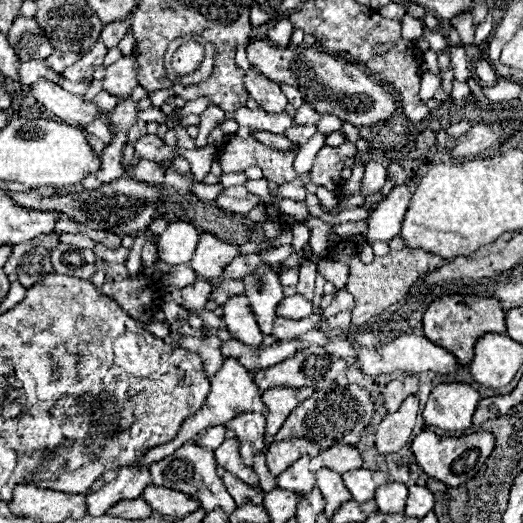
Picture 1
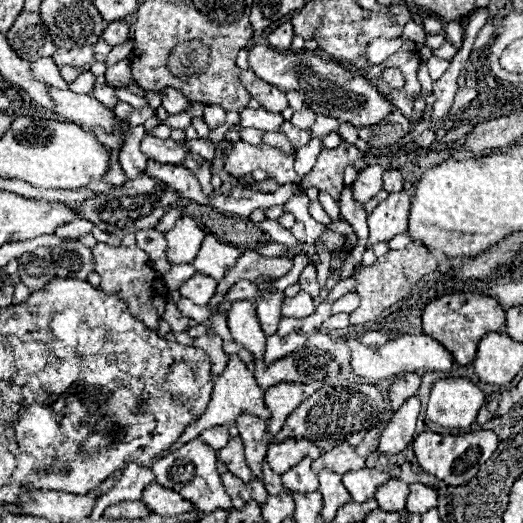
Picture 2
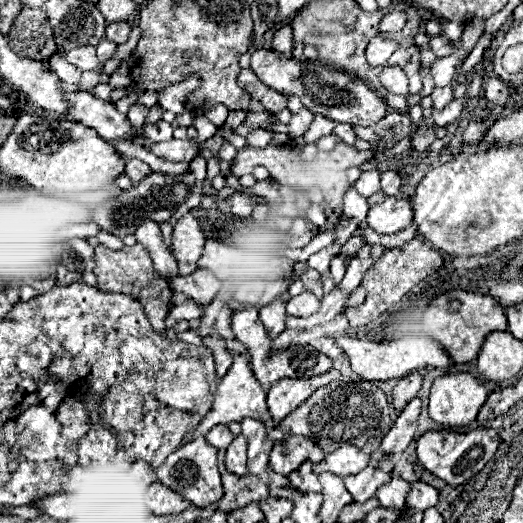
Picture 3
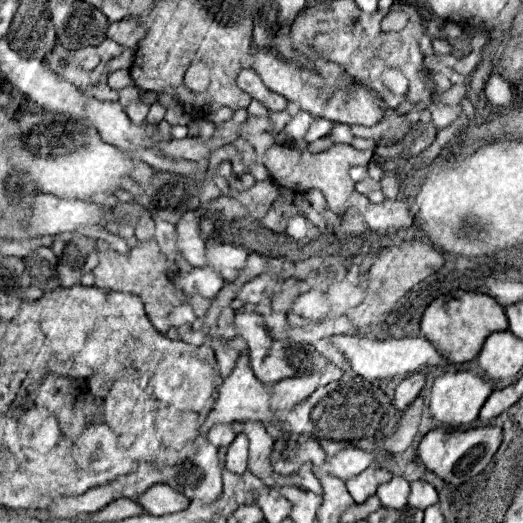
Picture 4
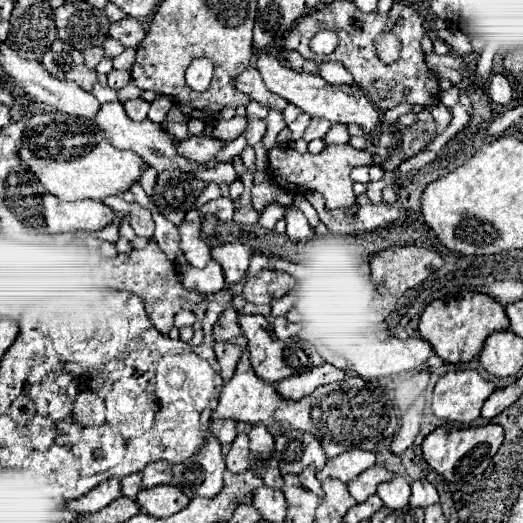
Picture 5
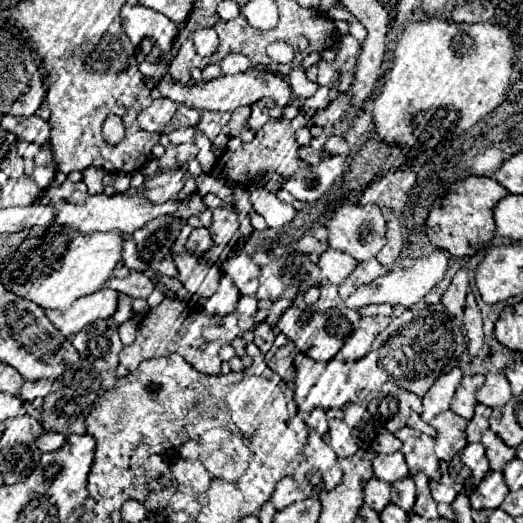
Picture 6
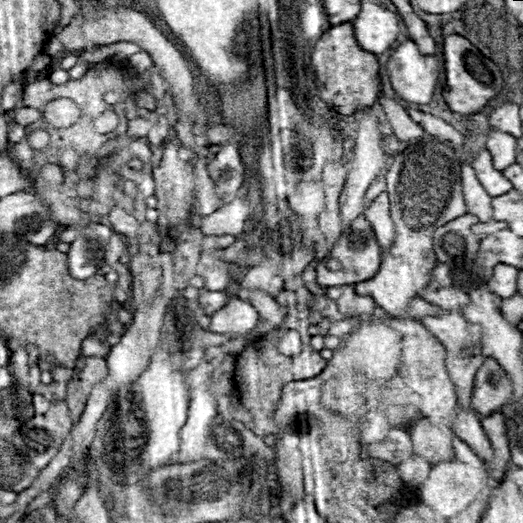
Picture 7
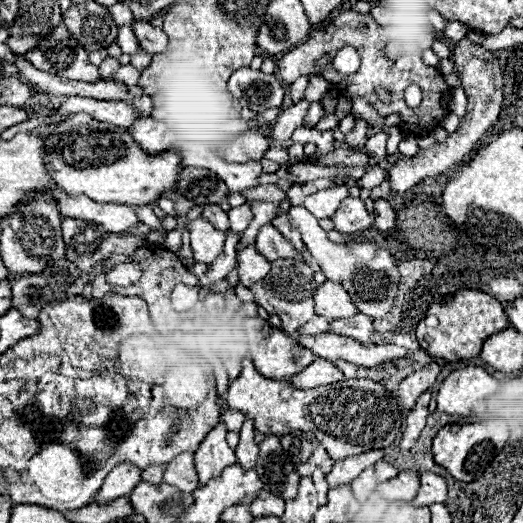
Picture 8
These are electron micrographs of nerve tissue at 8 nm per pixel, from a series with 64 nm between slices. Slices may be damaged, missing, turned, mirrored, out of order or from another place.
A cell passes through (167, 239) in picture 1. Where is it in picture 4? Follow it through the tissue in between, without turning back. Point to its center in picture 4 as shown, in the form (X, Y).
(191, 247)

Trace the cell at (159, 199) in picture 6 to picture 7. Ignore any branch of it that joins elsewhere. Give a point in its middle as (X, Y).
(145, 284)

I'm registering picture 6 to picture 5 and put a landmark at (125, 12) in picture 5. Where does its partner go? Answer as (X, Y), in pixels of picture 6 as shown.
(17, 116)

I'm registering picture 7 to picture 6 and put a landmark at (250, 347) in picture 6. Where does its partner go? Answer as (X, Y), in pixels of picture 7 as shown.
(323, 322)

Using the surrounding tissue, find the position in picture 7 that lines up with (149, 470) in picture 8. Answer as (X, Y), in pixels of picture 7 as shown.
(458, 394)

